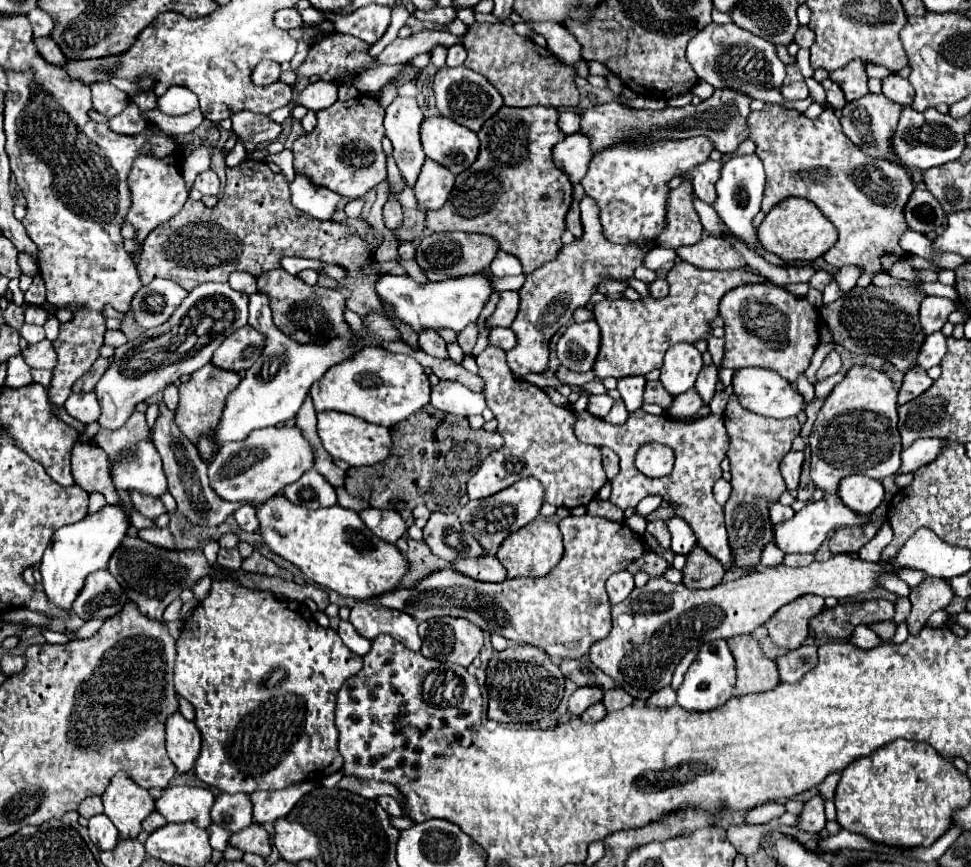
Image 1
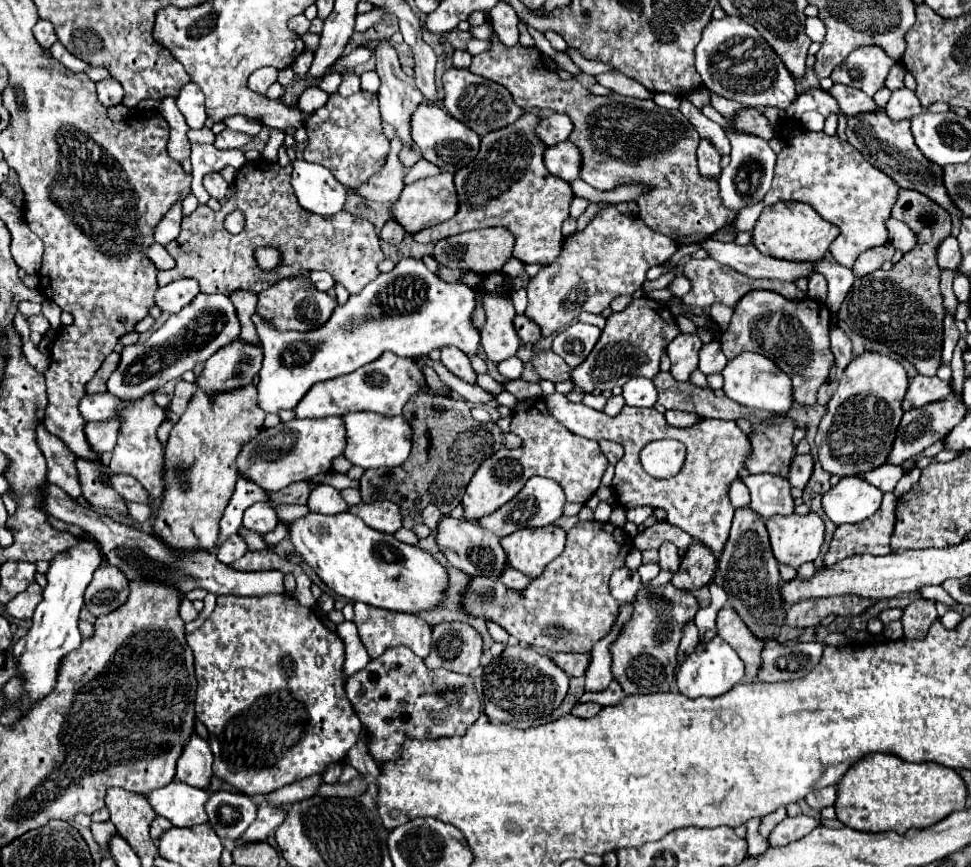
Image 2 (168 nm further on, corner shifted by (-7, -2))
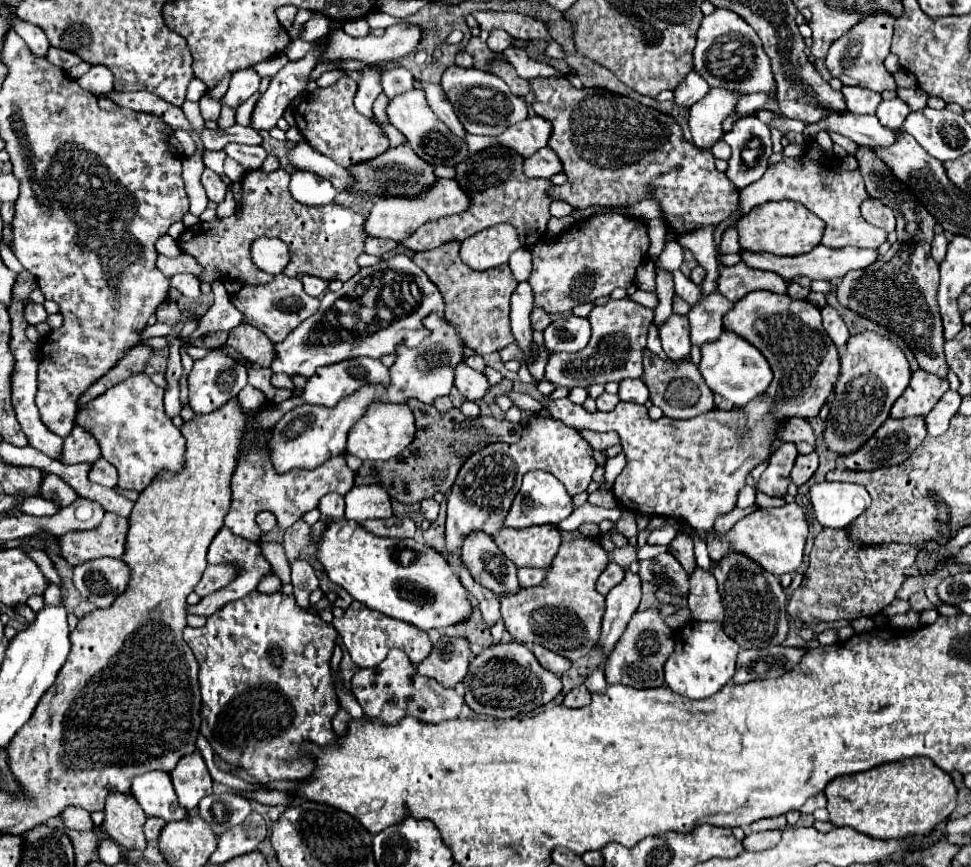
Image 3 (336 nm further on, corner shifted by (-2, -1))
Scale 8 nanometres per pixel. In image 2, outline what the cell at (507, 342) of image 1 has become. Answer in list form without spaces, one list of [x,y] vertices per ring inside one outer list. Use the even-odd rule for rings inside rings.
[[[527,315],[515,317],[515,329],[517,329],[523,343],[537,343],[541,339],[539,325],[533,319],[527,319]]]

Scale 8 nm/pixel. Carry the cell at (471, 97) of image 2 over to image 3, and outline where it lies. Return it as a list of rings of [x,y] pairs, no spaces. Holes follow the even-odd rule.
[[[450,66],[446,68],[442,76],[442,88],[454,106],[454,114],[462,122],[464,130],[468,134],[478,134],[478,136],[500,136],[506,128],[512,124],[522,122],[528,116],[526,104],[522,98],[514,96],[510,88],[494,74],[476,70],[476,68],[460,68],[460,66]]]

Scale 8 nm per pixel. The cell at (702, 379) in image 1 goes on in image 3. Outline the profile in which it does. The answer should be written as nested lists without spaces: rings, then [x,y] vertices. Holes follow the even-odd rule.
[[[718,292],[710,296],[702,296],[700,304],[692,306],[690,320],[690,340],[698,348],[708,342],[716,342],[722,334],[722,316],[732,308],[732,304],[722,298]]]

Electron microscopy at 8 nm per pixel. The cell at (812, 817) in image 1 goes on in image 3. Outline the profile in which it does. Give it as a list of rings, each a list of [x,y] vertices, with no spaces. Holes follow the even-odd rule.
[[[788,826],[780,828],[780,830],[766,830],[766,832],[750,832],[742,842],[746,850],[768,850],[772,846],[776,846],[784,834],[784,830],[788,830]]]

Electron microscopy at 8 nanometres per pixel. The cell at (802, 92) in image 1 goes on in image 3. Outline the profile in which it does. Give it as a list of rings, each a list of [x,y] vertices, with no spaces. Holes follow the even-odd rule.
[[[828,110],[828,116],[824,116],[822,120],[818,120],[816,124],[812,124],[804,130],[806,142],[814,140],[818,130],[842,134],[842,136],[854,140],[858,146],[870,146],[870,148],[890,146],[896,140],[896,132],[884,128],[876,116],[858,116],[848,110],[844,110],[844,112]]]

